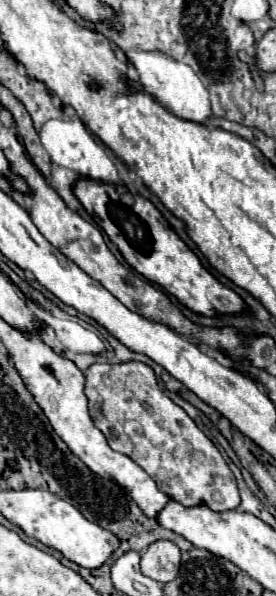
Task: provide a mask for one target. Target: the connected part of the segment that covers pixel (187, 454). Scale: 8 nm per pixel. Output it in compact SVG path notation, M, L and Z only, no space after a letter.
M142 362L92 364L86 370L86 396L90 418L94 426L106 436L110 448L126 454L140 468L144 468L158 484L158 488L166 492L174 502L180 502L182 506L208 506L216 512L238 508L240 492L232 470L228 468L212 440L208 440L208 436L194 424L194 420L160 390L156 374L150 366Z

